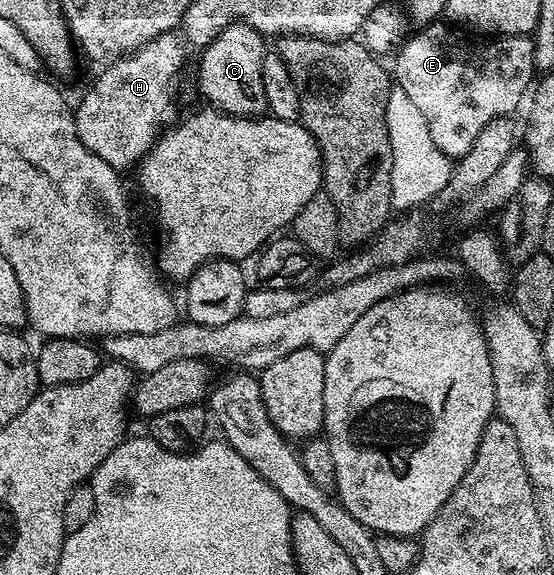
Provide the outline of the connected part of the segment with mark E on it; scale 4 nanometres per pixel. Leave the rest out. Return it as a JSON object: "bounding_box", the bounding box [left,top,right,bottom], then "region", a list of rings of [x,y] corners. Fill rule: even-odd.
{"bounding_box":[394,20,537,160],"region":[[[444,20],[431,22],[416,33],[405,38],[395,51],[394,82],[422,108],[435,149],[458,160],[470,152],[478,132],[490,120],[511,115],[520,97],[529,93],[532,74],[537,73],[534,41],[526,34],[469,36]]]}

